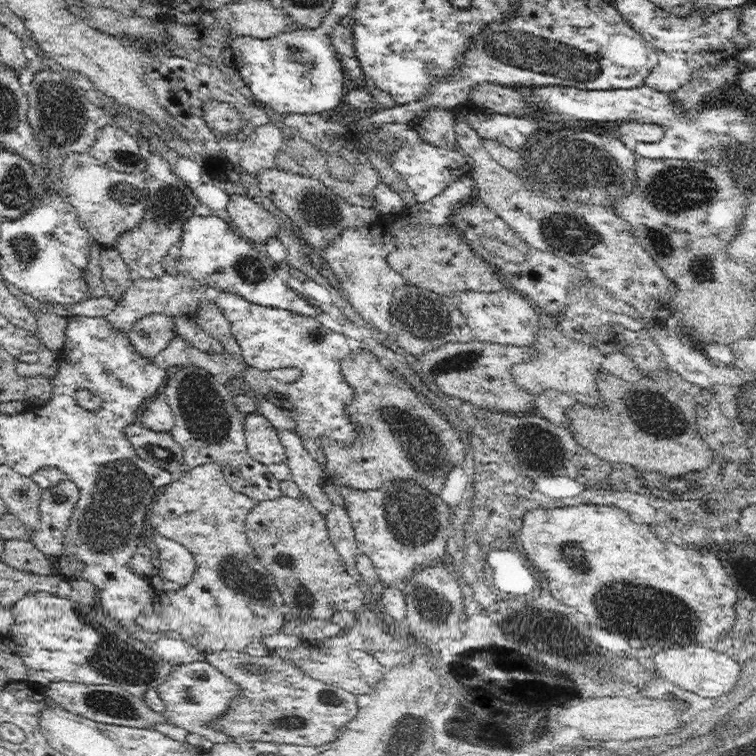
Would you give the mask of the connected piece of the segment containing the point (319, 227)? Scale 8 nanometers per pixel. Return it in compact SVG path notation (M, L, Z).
M276 168L263 170L259 172L258 180L260 180L262 195L268 196L286 214L287 221L293 226L297 226L296 228L300 228L302 238L306 238L308 243L316 249L321 249L330 238L340 234L343 228L360 226L365 221L376 218L378 213L374 208L346 202L320 181L292 174L285 170Z

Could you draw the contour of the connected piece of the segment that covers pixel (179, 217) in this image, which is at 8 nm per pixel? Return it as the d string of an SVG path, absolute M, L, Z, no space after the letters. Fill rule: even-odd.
M150 152L145 161L146 168L143 173L150 196L145 220L132 232L126 233L117 244L116 249L126 267L135 277L146 281L160 282L165 275L161 258L164 258L166 252L173 250L176 243L180 241L183 222L193 215L194 207L200 202L192 188L188 186L188 182L172 171L170 163L164 156Z

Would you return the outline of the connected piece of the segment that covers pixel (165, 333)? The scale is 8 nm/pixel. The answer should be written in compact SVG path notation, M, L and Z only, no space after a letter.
M147 313L136 320L127 338L140 357L158 361L175 335L172 319L166 313Z

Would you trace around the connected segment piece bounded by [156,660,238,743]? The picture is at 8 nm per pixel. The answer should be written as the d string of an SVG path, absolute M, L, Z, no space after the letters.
M194 661L176 666L170 676L160 686L157 686L157 694L165 704L163 712L168 720L188 730L190 733L199 733L212 743L226 743L230 741L226 735L210 731L202 727L204 720L216 718L228 708L230 700L238 694L238 685L233 683L228 677L221 675L216 669L212 669L210 664L204 661Z

